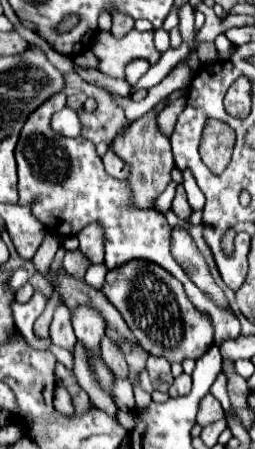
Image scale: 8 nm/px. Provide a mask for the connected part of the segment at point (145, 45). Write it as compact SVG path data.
M136 29L120 39L112 37L112 31L98 31L90 49L100 61L98 69L116 79L124 79L124 69L134 59L146 59L154 65L162 57L162 53L154 47L152 31L140 33Z

